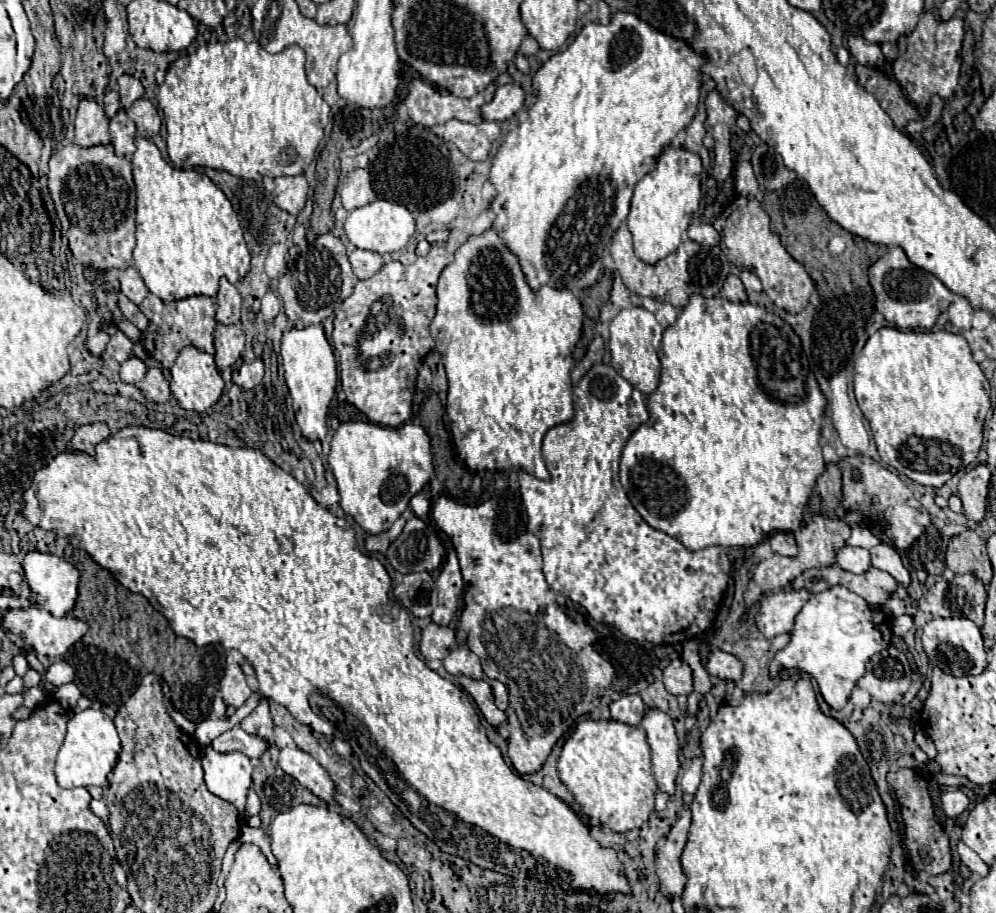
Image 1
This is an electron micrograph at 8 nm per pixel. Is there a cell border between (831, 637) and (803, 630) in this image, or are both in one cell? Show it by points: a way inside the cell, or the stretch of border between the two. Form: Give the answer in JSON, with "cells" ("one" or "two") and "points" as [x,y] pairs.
{"cells":"one","points":[[816,633]]}

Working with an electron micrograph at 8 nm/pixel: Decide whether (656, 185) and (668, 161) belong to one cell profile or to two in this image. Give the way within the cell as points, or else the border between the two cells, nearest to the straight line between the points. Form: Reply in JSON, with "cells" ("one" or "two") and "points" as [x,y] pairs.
{"cells":"one","points":[[672,170]]}

